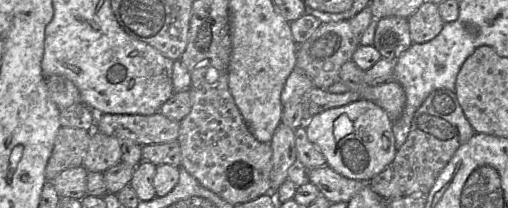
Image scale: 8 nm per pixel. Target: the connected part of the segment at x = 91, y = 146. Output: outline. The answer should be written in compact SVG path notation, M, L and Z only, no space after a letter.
M63 127L58 130L51 156L46 166L46 179L53 180L62 171L83 165L89 172L104 172L121 162L121 141L97 130Z

